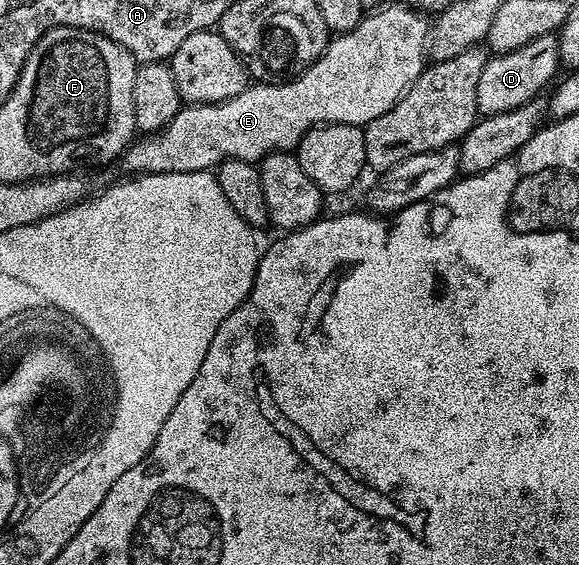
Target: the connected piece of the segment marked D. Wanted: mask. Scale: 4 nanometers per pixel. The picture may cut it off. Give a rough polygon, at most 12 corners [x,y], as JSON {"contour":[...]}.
{"contour":[[556,34],[486,58],[478,112],[507,113],[558,78]]}

